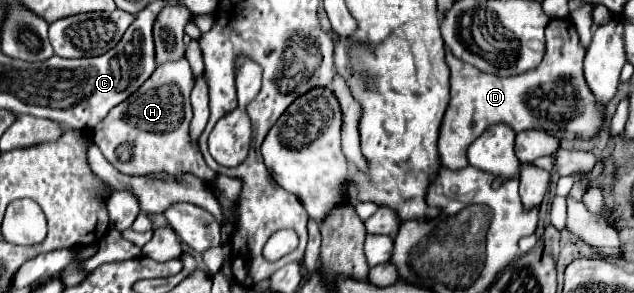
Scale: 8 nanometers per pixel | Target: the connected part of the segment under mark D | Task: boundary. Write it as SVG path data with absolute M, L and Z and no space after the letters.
M551 19L545 27L545 55L539 67L513 77L481 73L477 67L457 59L449 49L445 61L451 71L451 103L447 107L439 155L449 169L467 167L467 147L493 123L507 123L517 133L539 129L557 139L595 139L605 123L605 105L601 105L583 77L583 45L571 19Z

